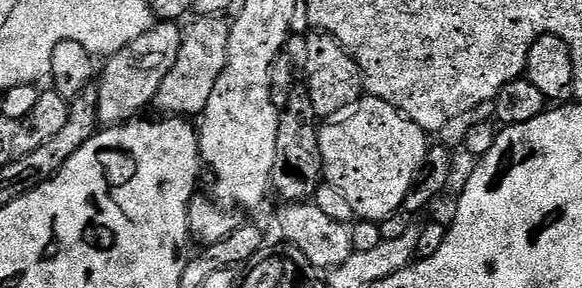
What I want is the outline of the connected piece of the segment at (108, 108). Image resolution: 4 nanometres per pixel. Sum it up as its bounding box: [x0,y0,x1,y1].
[96,21,183,125]

